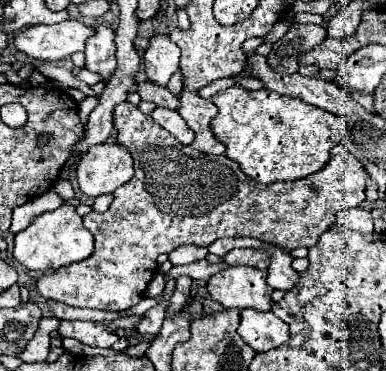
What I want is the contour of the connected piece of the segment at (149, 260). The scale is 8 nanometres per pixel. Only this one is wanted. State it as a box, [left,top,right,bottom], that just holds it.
[37,102,367,312]

